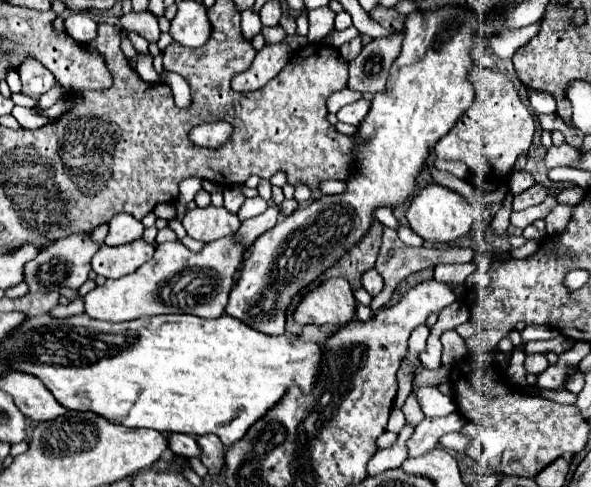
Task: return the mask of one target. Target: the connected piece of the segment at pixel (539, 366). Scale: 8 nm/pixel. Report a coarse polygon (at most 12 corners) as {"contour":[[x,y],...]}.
{"contour":[[546,353],[528,355],[528,373],[542,373],[548,365]]}

